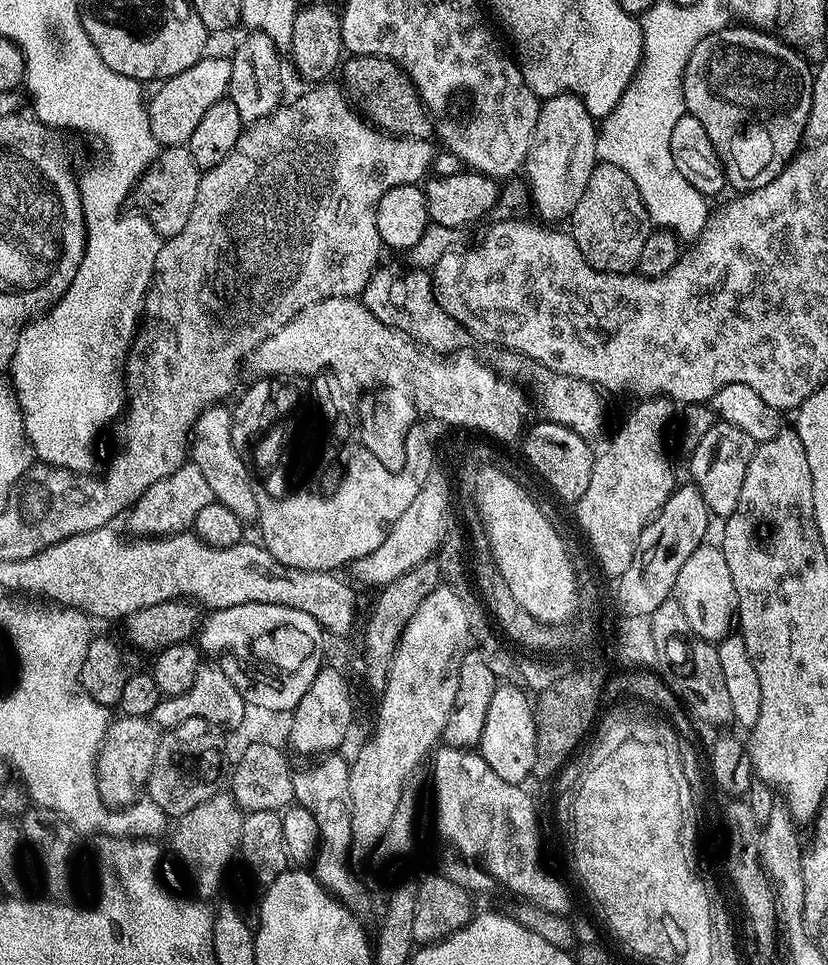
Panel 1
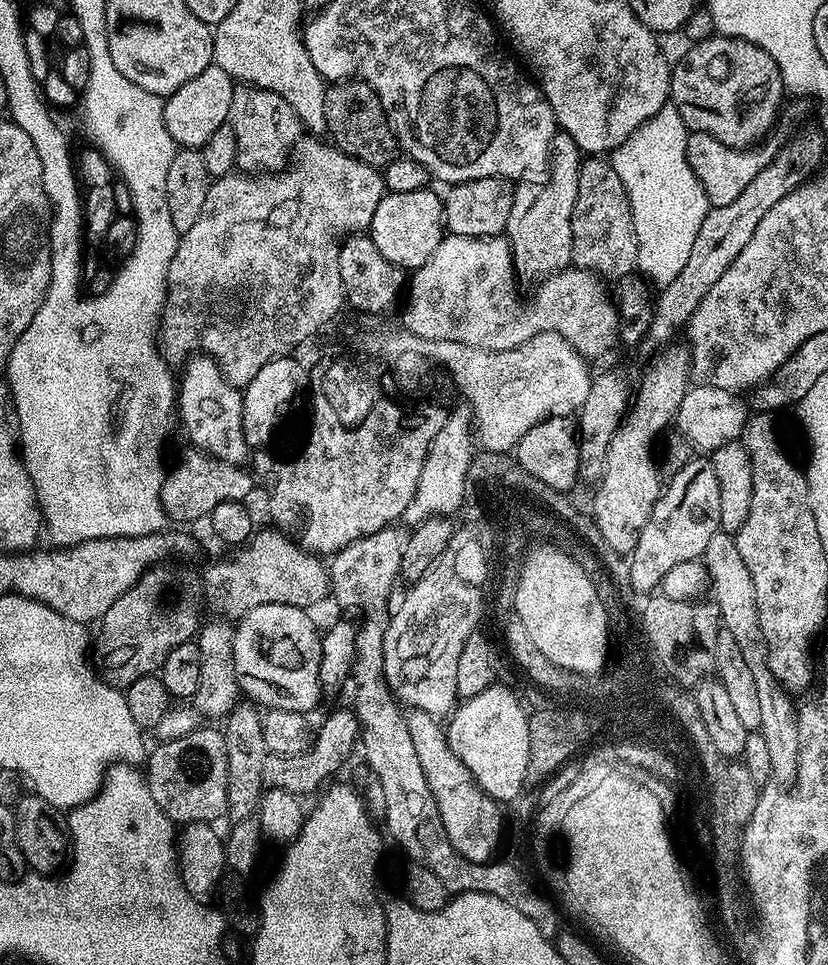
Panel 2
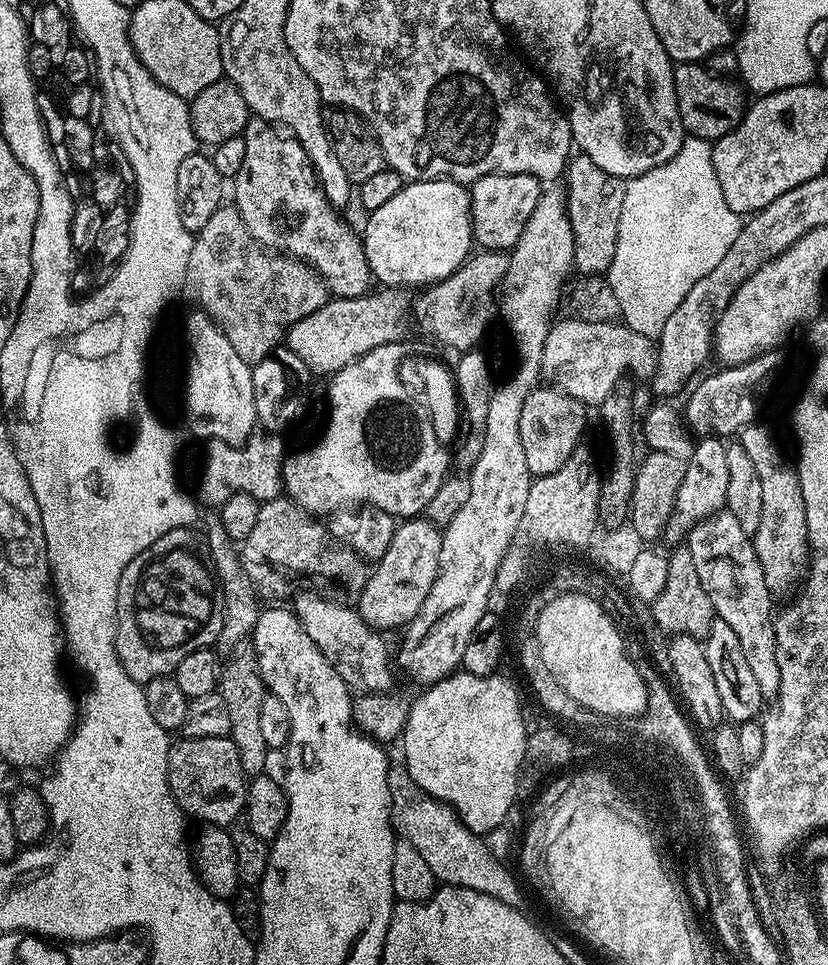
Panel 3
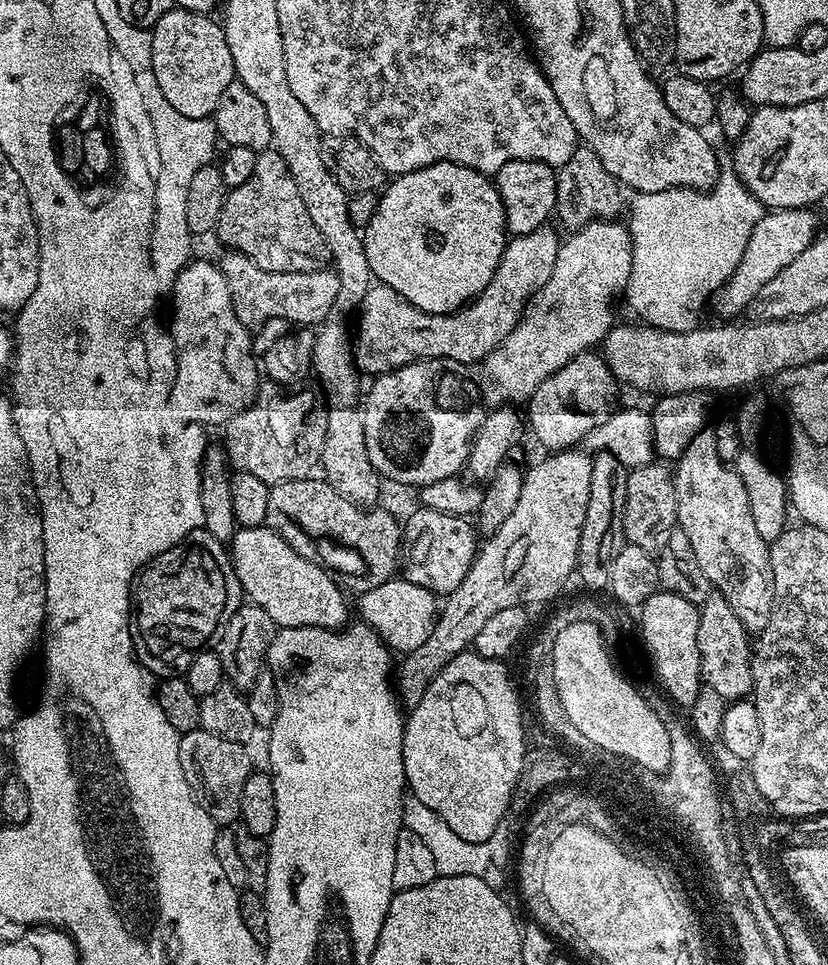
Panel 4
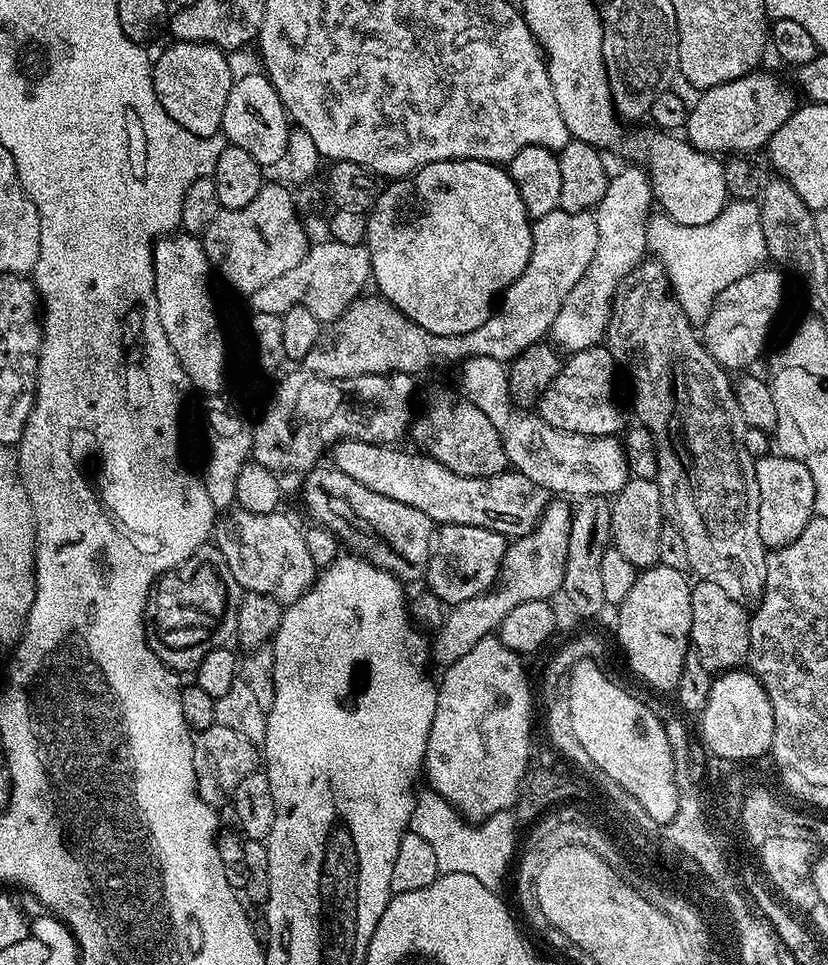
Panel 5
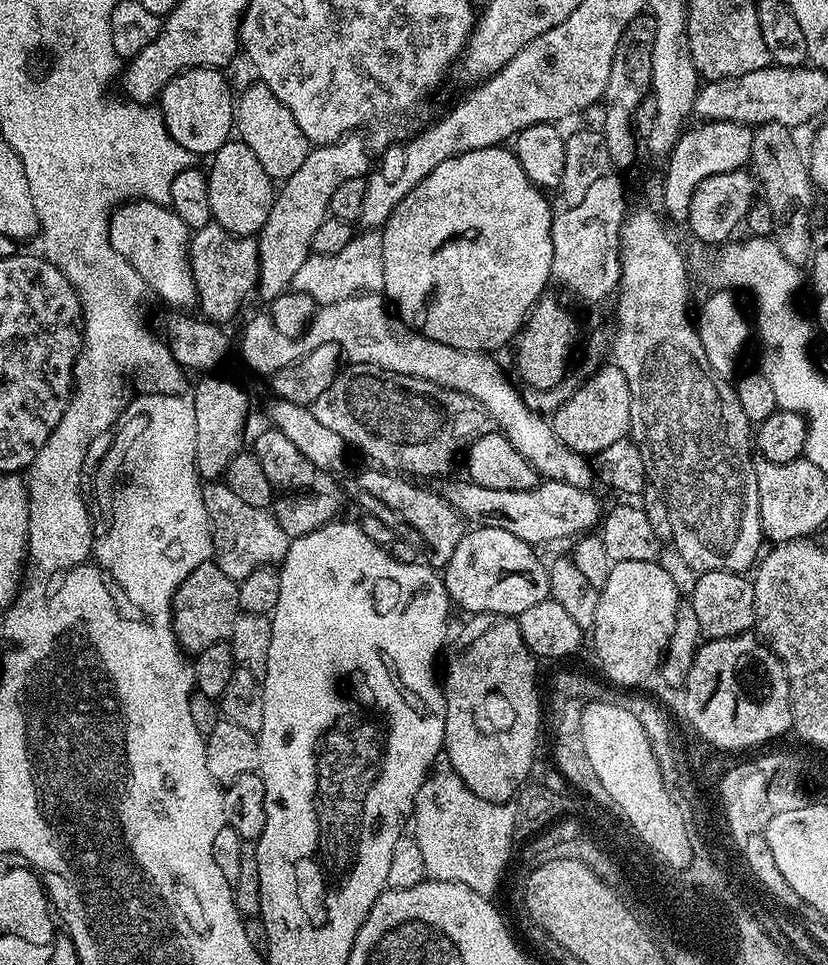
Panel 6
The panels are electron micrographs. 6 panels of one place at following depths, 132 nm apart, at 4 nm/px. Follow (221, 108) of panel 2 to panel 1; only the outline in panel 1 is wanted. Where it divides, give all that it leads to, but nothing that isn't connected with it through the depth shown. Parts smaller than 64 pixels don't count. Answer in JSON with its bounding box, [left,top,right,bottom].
[146,55,231,145]

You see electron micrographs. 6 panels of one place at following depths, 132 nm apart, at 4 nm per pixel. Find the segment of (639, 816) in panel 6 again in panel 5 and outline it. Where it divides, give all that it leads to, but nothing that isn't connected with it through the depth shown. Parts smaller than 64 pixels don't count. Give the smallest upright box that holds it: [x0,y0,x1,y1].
[568,660,676,819]

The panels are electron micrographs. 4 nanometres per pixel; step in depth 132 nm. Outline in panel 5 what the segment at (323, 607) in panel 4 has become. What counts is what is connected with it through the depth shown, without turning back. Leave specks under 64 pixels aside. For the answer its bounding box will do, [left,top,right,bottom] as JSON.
[214,508,318,606]

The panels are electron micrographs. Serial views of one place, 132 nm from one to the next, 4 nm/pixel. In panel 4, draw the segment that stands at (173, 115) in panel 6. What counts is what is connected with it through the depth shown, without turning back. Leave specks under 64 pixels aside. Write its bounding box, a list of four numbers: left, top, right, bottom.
[150,7,236,120]

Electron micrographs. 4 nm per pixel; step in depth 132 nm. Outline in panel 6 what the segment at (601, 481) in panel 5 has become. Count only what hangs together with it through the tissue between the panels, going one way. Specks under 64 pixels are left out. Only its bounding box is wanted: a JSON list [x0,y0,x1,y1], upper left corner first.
[334,292,593,489]

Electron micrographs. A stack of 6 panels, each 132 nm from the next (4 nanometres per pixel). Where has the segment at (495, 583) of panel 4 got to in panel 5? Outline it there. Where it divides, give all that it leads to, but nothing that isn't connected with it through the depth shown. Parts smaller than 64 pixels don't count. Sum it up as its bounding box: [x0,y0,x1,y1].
[430,498,573,666]

